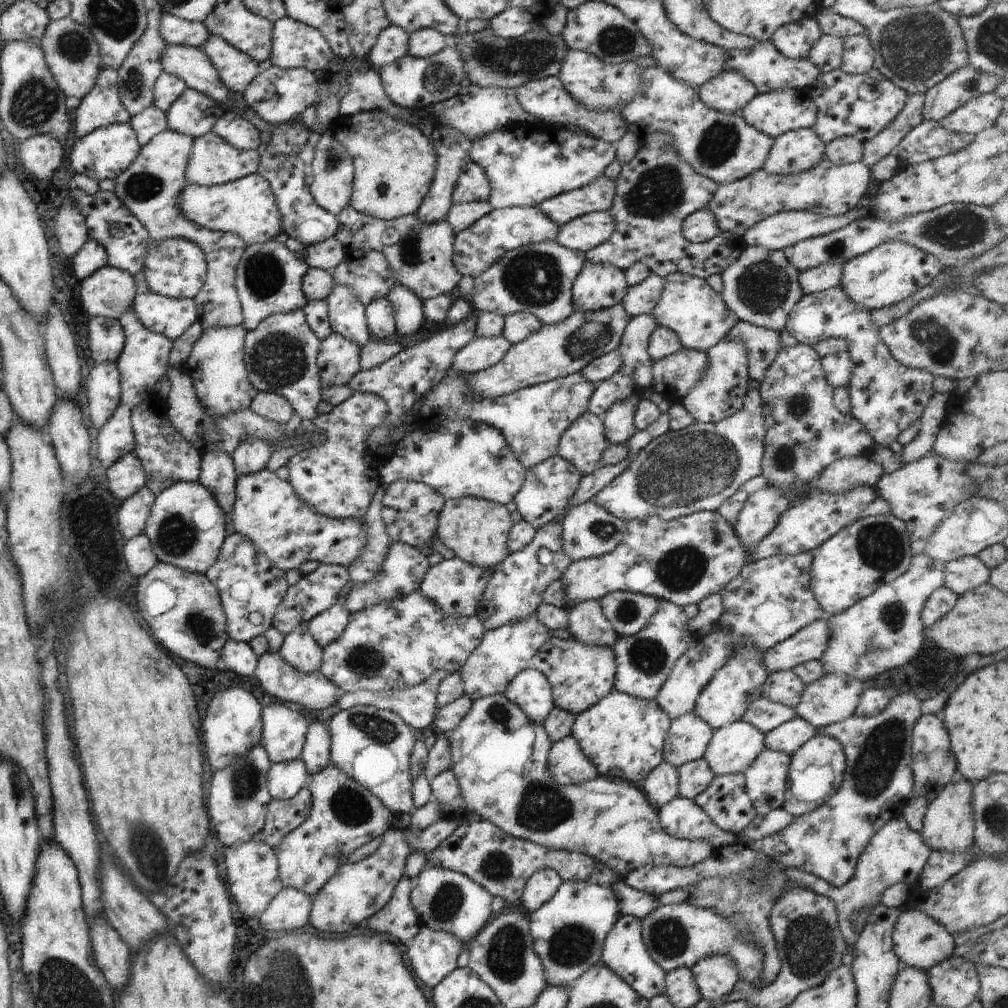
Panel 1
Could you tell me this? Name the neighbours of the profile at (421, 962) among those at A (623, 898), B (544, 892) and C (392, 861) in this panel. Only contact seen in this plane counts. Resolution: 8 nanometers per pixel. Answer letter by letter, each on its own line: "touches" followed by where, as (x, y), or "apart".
A: apart
B: apart
C: apart

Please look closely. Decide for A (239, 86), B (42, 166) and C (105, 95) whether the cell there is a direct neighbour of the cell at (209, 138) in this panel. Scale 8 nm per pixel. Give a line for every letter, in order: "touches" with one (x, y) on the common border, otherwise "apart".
A: apart
B: apart
C: apart

